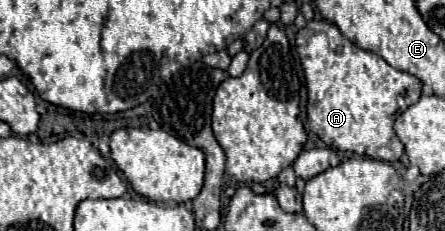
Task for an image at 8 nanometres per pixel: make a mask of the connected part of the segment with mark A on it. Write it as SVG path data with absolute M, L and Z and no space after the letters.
M310 20L298 30L296 52L306 76L310 130L340 152L356 152L384 162L400 160L404 146L392 126L400 112L418 102L422 82L392 68L382 56L358 48L326 20Z

